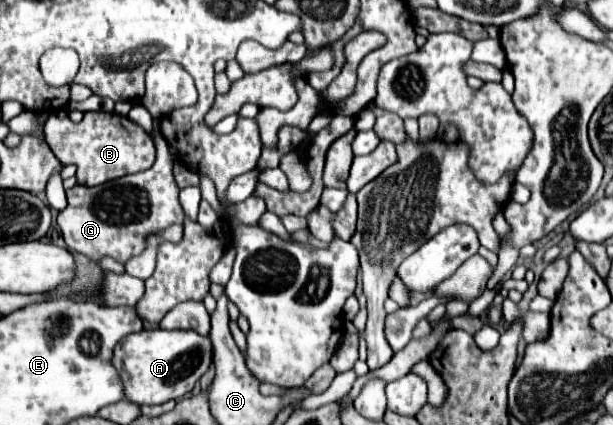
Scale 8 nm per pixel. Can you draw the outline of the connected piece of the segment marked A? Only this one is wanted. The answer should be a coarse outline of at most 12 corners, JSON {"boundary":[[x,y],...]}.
{"boundary":[[142,329],[114,349],[124,395],[160,405],[212,363],[196,331]]}

